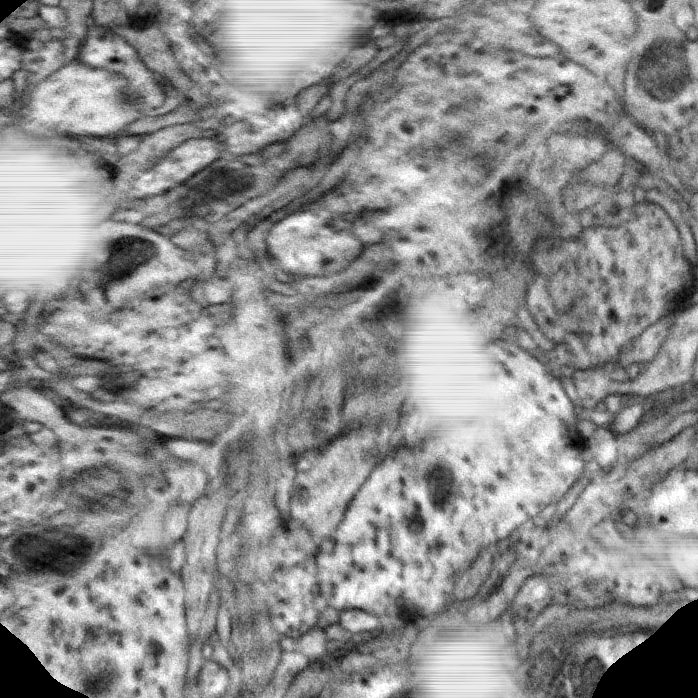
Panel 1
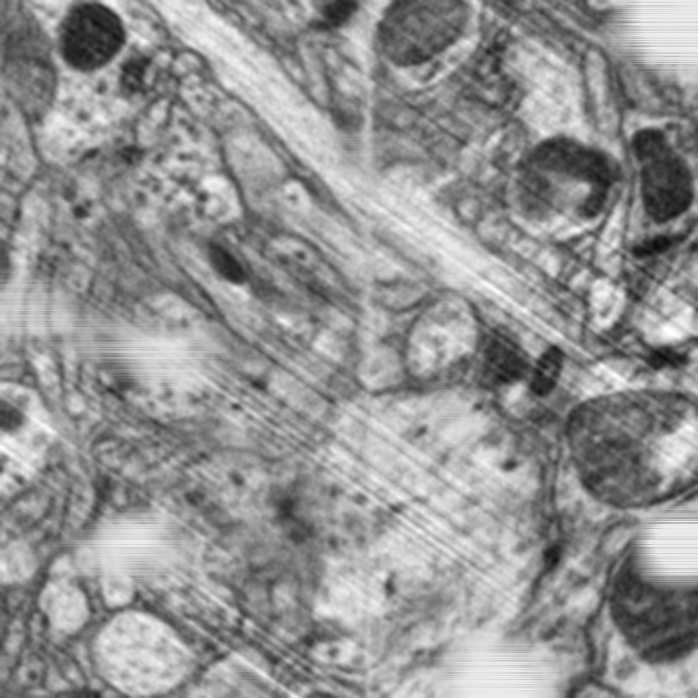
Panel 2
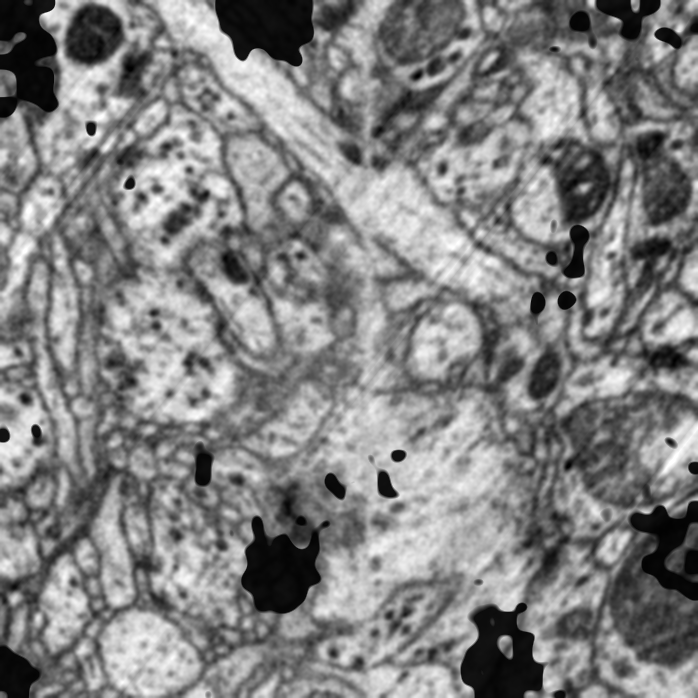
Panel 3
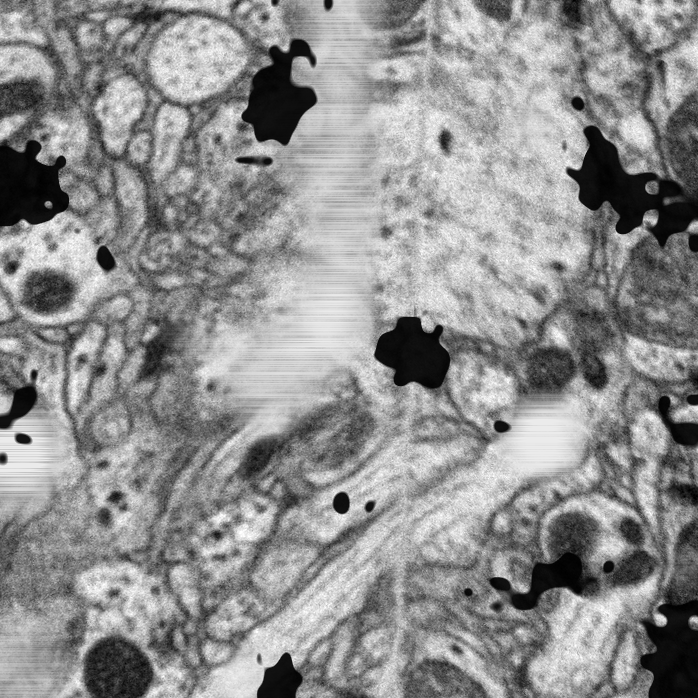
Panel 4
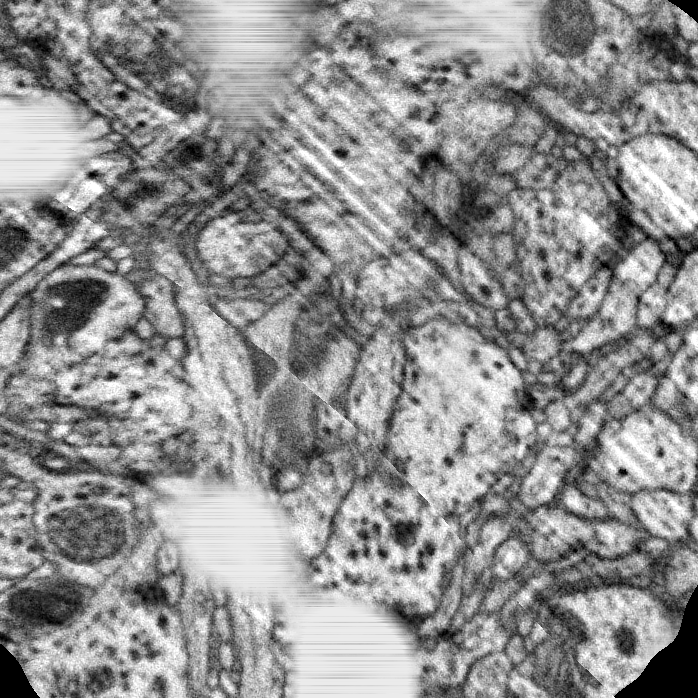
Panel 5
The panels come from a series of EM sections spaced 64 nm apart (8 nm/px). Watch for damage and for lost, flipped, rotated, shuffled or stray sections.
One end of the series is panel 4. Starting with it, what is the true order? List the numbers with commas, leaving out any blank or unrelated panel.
4, 2, 3, 5, 1

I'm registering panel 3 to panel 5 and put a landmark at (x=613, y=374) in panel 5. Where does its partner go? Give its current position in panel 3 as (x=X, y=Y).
(x=74, y=477)

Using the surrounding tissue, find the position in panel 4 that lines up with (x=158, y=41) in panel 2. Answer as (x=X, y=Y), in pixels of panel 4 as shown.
(x=186, y=672)

